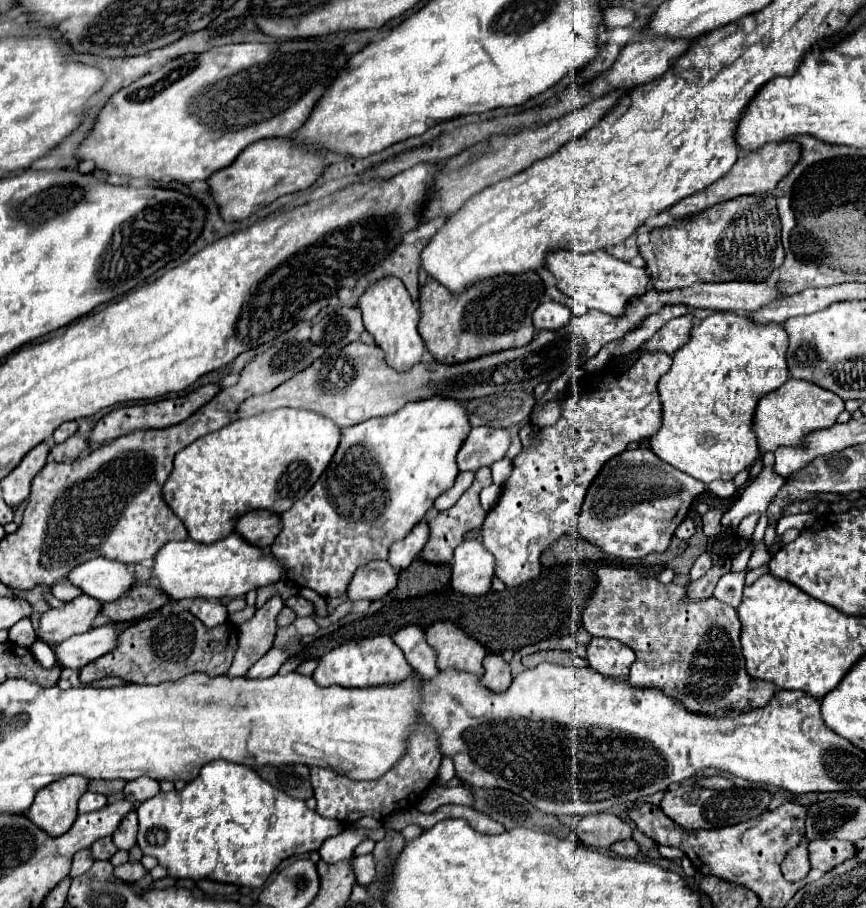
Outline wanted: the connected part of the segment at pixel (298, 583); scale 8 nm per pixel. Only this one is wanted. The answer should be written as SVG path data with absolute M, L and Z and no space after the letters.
M423 399L419 403L407 403L403 409L399 409L395 415L389 415L389 417L379 417L379 419L367 419L359 425L353 425L353 427L347 427L341 431L341 443L339 443L339 449L337 453L333 455L329 467L323 471L323 475L319 477L319 481L307 491L305 497L301 497L289 511L285 511L281 515L281 533L277 535L277 539L273 541L271 545L271 555L275 557L275 561L279 561L285 569L285 581L293 583L295 587L309 587L313 589L315 593L319 593L321 597L341 597L347 587L349 587L349 581L355 573L357 567L369 563L369 561L377 561L377 559L387 559L389 555L389 547L391 543L403 539L405 535L409 535L409 531L421 523L425 519L425 513L433 507L433 501L443 493L447 491L449 487L453 487L455 483L455 477L459 473L457 469L457 461L455 461L455 455L463 443L463 439L467 437L467 431L471 431L471 425L469 425L469 419L467 419L467 411L463 411L463 405L455 399Z

